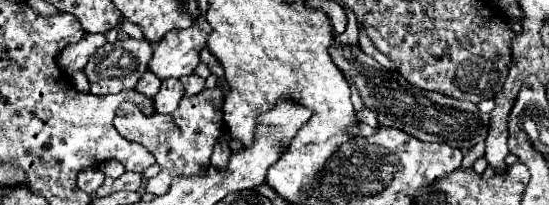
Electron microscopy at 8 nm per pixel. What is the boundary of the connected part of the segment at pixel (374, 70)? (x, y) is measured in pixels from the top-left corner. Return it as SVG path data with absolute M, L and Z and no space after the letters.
M332 45L330 55L338 69L346 75L350 75L360 91L360 97L366 107L374 109L380 117L380 125L396 127L420 141L432 141L432 143L446 143L450 147L474 147L476 143L484 141L488 135L488 113L480 113L478 107L470 101L460 101L446 97L442 93L434 91L422 91L414 85L410 85L402 75L388 71L380 63L376 63L372 57L364 55L358 45L354 47L338 47Z

